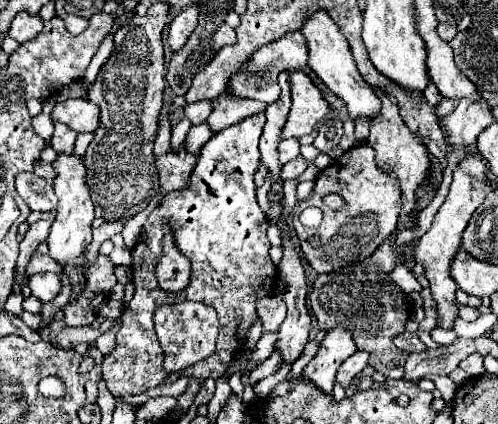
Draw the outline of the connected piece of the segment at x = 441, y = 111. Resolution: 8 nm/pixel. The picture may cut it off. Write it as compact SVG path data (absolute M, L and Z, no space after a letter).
M441 99L439 101L439 105L435 107L435 115L437 115L441 125L443 125L443 119L455 111L455 107L457 107L457 101L453 101L453 99Z

